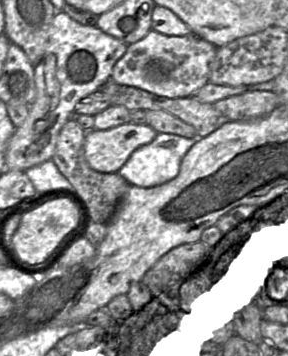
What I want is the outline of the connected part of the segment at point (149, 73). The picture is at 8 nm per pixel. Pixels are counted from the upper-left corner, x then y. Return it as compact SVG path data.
M151 29L143 39L128 45L125 54L113 66L111 79L162 97L189 97L209 83L216 52L216 46L194 34L169 36Z

